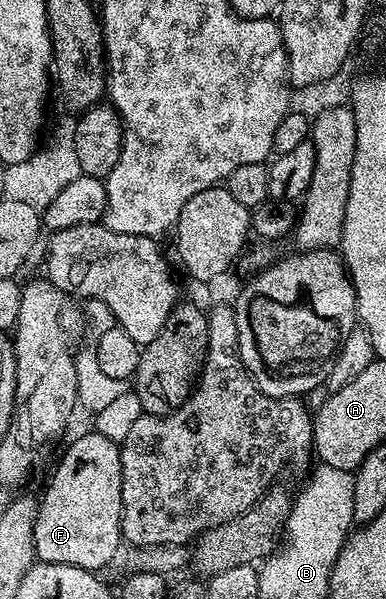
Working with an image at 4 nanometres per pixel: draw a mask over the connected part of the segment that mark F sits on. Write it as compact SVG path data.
M88 430L64 450L41 495L35 519L35 555L45 564L100 570L119 552L122 517L119 444Z

